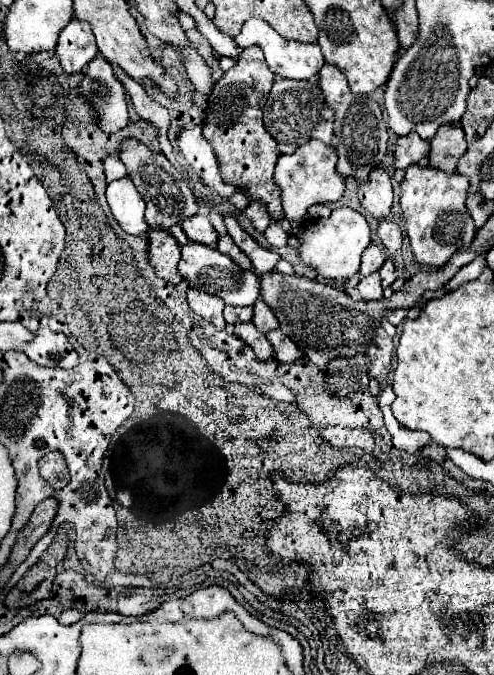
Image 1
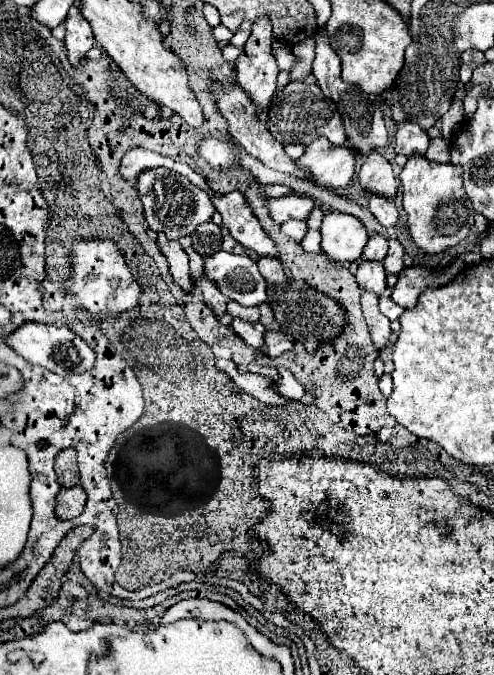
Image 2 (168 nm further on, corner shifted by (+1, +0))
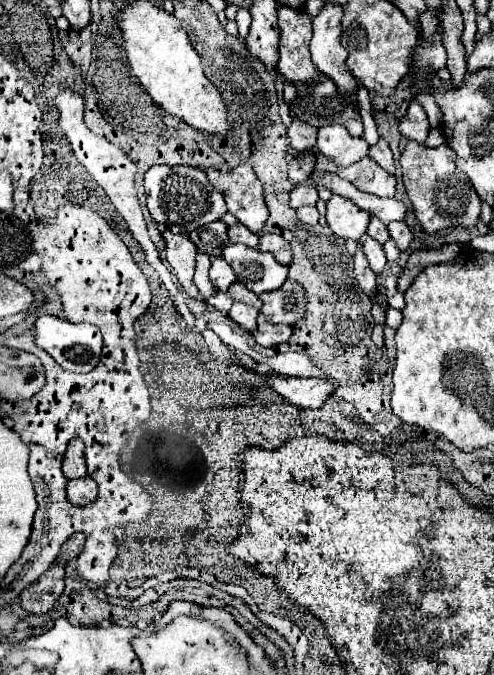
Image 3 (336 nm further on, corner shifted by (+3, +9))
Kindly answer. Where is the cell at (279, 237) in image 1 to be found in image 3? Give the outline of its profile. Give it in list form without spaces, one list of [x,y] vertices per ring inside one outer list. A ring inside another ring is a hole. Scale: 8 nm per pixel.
[[[302,206],[302,208],[298,208],[298,220],[304,222],[304,224],[310,224],[310,226],[318,224],[318,210],[316,210],[316,206]]]

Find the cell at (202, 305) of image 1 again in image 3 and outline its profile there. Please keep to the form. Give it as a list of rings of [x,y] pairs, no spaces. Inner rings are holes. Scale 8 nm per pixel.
[[[222,256],[214,258],[214,262],[212,262],[212,268],[210,268],[210,280],[212,280],[214,286],[218,286],[220,290],[228,290],[228,286],[236,282],[234,270],[230,268],[230,264],[228,264]]]

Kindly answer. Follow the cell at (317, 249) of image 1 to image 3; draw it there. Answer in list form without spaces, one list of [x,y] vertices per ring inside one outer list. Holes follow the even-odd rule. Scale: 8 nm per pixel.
[[[332,194],[326,206],[328,206],[326,220],[336,236],[360,240],[362,234],[366,234],[370,222],[370,214],[366,210],[360,210],[354,202],[338,194]]]

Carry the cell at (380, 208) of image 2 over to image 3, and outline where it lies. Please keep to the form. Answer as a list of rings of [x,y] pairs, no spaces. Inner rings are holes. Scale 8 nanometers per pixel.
[[[322,154],[318,156],[316,162],[318,164],[316,164],[314,174],[322,174],[322,172],[338,174],[340,178],[346,178],[348,182],[352,182],[362,192],[374,194],[378,198],[394,198],[394,192],[396,192],[396,178],[394,178],[394,174],[388,174],[370,156],[362,158],[360,162],[356,162],[352,166],[346,166],[346,168],[334,166],[334,162],[330,162],[330,158],[326,158]]]

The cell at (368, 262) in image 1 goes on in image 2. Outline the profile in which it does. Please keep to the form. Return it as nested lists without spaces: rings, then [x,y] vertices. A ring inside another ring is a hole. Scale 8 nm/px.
[[[372,235],[364,247],[362,261],[382,261],[388,253],[388,239],[382,235]]]

